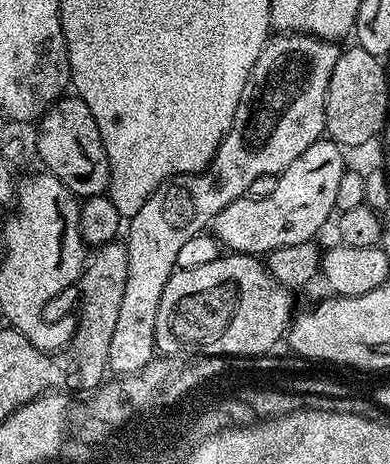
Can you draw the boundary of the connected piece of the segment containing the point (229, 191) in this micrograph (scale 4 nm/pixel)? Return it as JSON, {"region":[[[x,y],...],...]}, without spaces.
{"region":[[[279,33],[268,39],[263,44],[261,55],[257,55],[257,63],[253,63],[253,71],[249,71],[249,79],[237,103],[233,123],[211,162],[200,173],[180,173],[178,177],[161,182],[157,191],[145,199],[141,211],[137,211],[137,215],[126,222],[128,275],[109,345],[108,368],[111,371],[131,373],[145,367],[149,349],[155,344],[154,327],[161,292],[177,268],[177,255],[182,245],[188,239],[193,239],[193,235],[204,232],[214,217],[229,207],[229,203],[238,197],[246,197],[249,187],[253,187],[253,179],[275,177],[283,173],[291,166],[293,159],[297,159],[297,155],[304,153],[312,143],[324,136],[325,95],[329,87],[329,75],[333,75],[333,67],[337,67],[340,52],[336,42],[312,37],[310,33]]]}

